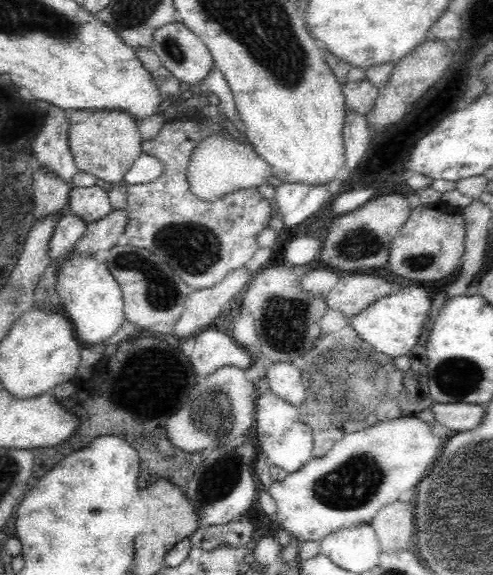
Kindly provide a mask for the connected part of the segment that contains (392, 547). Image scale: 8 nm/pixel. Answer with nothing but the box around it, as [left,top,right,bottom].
[370,502,414,553]

